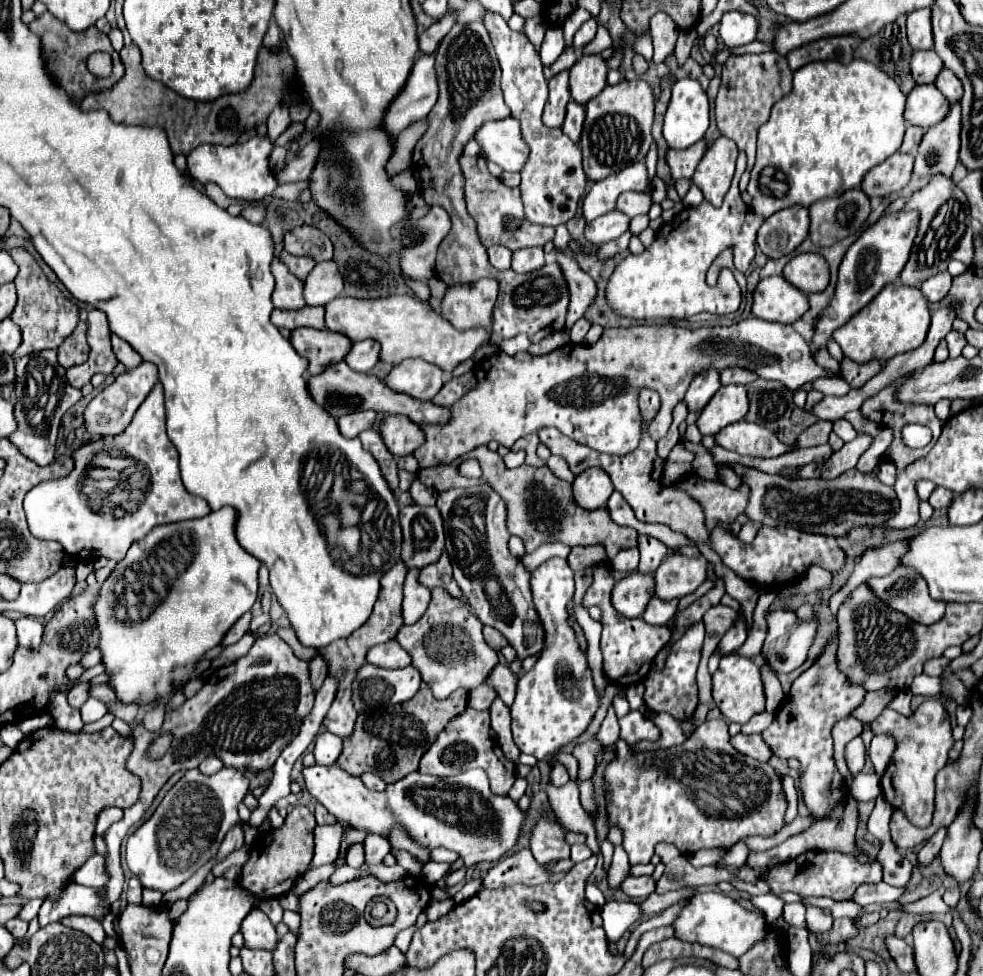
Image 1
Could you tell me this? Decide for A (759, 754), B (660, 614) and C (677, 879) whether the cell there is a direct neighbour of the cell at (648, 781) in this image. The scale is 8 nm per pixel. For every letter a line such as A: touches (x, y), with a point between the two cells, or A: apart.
A: touches (743, 753)
B: apart
C: touches (670, 844)

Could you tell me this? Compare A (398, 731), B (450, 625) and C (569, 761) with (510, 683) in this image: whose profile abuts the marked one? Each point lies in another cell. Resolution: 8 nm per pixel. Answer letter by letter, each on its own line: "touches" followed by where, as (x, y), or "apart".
A: apart
B: touches (491, 672)
C: apart

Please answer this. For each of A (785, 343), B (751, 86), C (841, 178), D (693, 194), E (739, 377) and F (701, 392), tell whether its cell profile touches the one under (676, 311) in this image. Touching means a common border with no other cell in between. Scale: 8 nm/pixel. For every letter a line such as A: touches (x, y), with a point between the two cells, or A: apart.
A: touches (656, 321)
B: touches (746, 157)
C: touches (756, 213)
D: touches (694, 206)
E: apart
F: apart

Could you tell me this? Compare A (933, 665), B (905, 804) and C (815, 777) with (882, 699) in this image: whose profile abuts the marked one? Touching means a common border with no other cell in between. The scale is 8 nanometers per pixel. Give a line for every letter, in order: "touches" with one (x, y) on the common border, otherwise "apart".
A: apart
B: touches (879, 715)
C: touches (858, 705)

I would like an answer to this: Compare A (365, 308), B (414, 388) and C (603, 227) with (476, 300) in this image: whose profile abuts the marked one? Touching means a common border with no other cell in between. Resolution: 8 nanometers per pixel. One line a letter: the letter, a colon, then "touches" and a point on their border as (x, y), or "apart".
A: touches (462, 330)
B: apart
C: apart

